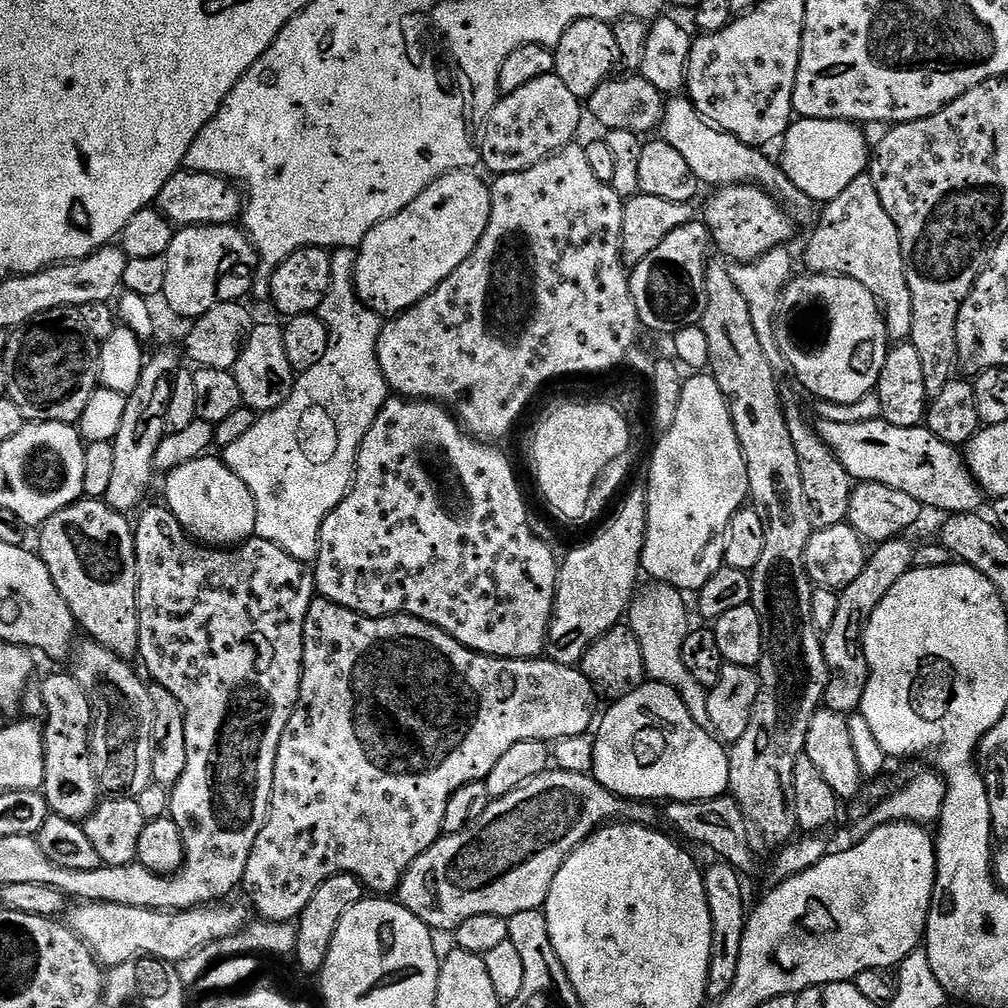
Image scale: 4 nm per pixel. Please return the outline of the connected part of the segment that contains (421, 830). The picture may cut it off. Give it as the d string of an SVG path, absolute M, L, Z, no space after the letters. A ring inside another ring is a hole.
M313 599L310 610L306 614L306 622L304 623L304 674L300 682L300 702L292 711L292 717L288 723L288 730L284 737L284 741L280 743L278 750L278 758L274 766L274 786L272 787L272 811L268 813L268 821L262 830L262 834L258 838L258 842L254 844L254 850L250 854L250 862L246 864L246 874L244 875L243 887L248 888L248 892L252 895L252 902L257 910L261 912L265 921L273 924L287 924L295 921L300 915L300 911L306 906L306 902L310 902L310 898L314 898L314 890L318 890L318 886L322 886L322 882L326 882L326 878L334 878L341 874L349 876L357 876L365 889L374 891L376 894L392 894L400 887L400 880L403 879L404 873L411 868L412 863L421 856L427 848L434 846L434 842L439 840L444 832L444 819L446 818L446 806L450 802L452 795L458 790L462 790L462 786L473 784L475 780L487 781L490 770L494 770L494 766L498 762L498 758L502 758L502 754L506 754L506 750L510 750L510 746L514 746L514 742L526 742L527 740L546 740L549 742L557 742L572 736L583 736L589 731L588 727L592 724L592 719L596 716L596 700L598 701L598 693L592 687L583 671L579 667L570 664L560 664L557 660L549 660L547 658L533 658L530 660L503 660L500 656L484 656L481 652L470 650L466 646L462 646L450 634L446 634L441 628L436 628L433 624L428 624L425 620L419 620L417 616L406 616L403 614L389 614L386 616L363 616L360 612L355 612L349 608L343 608L337 604L332 604L326 599Z

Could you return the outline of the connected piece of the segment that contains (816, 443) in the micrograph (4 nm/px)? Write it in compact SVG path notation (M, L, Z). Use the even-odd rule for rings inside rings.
M792 406L785 407L784 417L788 419L788 429L798 454L798 470L802 470L802 486L806 486L806 498L812 503L815 523L820 528L845 523L854 487L852 475L842 466L834 450L814 431L814 424L811 424L798 409Z

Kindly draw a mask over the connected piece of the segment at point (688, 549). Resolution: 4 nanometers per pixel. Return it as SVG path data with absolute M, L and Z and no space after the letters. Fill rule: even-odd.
M692 374L685 379L684 389L682 390L682 402L678 404L678 414L674 418L674 422L663 433L664 436L656 444L656 449L652 452L652 469L648 472L648 497L646 503L648 506L648 530L646 532L646 542L644 543L644 559L642 568L645 573L652 575L651 579L657 584L669 584L685 594L699 593L702 586L706 586L706 582L710 582L710 578L714 578L714 574L718 569L725 567L724 563L724 544L712 544L716 539L725 535L728 523L732 520L732 515L745 507L746 501L749 499L750 487L748 485L748 463L744 460L744 450L738 440L738 434L734 428L732 415L728 409L728 400L722 394L722 390L718 386L716 377L711 374Z

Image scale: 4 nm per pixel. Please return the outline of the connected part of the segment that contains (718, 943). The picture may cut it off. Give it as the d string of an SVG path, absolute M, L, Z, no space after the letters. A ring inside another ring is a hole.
M716 862L712 869L704 872L704 884L708 887L708 902L712 906L712 969L708 971L708 983L717 997L725 996L736 980L740 965L740 951L744 928L748 924L749 913L744 912L744 884L741 873L727 862Z

